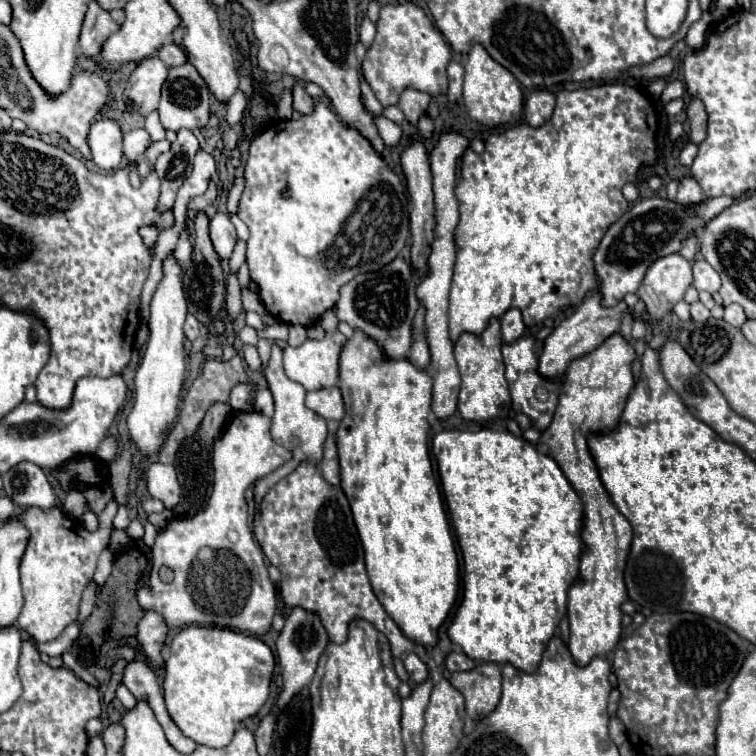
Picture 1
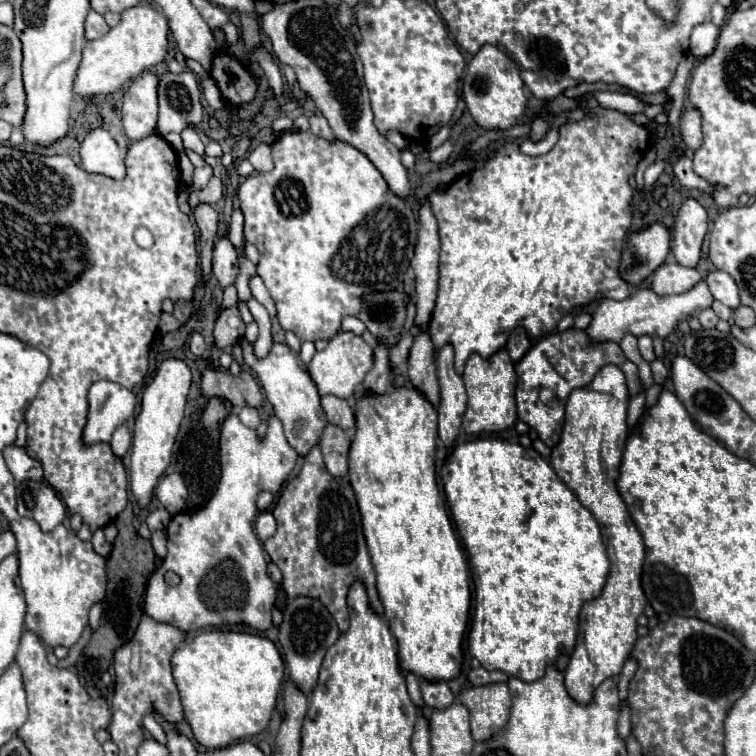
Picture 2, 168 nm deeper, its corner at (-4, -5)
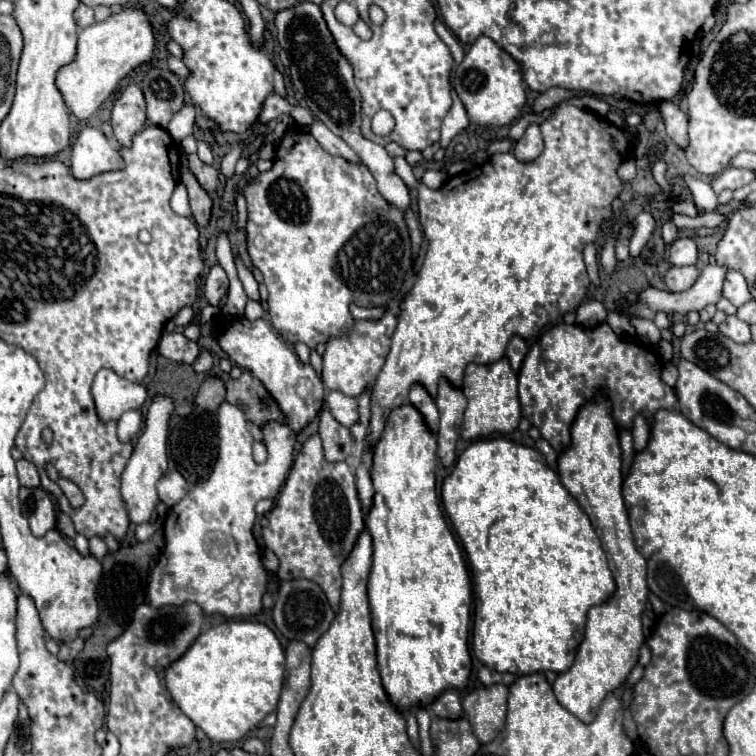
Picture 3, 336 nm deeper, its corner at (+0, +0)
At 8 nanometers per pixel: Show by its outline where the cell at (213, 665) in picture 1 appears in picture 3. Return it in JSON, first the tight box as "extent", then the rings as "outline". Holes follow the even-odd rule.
{"extent":[166,620,284,742],"outline":[[[227,620],[202,632],[178,660],[168,664],[166,688],[178,708],[212,742],[236,742],[276,710],[284,664],[280,640],[268,626],[250,620]]]}

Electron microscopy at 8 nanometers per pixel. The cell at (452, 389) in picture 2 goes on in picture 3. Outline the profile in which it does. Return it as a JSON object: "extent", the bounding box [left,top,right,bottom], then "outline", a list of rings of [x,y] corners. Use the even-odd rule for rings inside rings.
{"extent":[436,378,466,466],"outline":[[[446,378],[440,380],[436,406],[440,410],[440,430],[438,430],[438,456],[444,466],[454,464],[454,448],[458,440],[458,430],[462,424],[462,414],[466,408],[466,396],[460,388],[452,386]]]}

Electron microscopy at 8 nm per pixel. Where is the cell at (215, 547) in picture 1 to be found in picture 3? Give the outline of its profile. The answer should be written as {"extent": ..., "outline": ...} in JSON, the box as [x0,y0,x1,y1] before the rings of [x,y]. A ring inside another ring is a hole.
{"extent":[148,402,296,618],"outline":[[[222,402],[218,410],[218,440],[218,460],[210,478],[194,486],[176,506],[170,508],[166,516],[166,548],[152,570],[148,586],[152,608],[196,602],[206,616],[220,612],[232,618],[256,616],[262,610],[268,574],[252,534],[256,520],[254,506],[262,498],[274,500],[280,492],[294,460],[296,434],[286,424],[268,422],[268,460],[264,464],[256,464],[252,458],[248,420],[238,406]],[[232,580],[239,583],[238,596],[234,598],[226,592],[226,584]]]}

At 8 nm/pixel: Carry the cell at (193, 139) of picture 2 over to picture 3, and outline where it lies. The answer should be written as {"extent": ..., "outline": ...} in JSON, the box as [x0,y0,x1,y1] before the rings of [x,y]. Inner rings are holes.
{"extent":[168,106,194,140],"outline":[[[184,106],[180,112],[176,112],[176,116],[172,118],[172,122],[168,124],[168,132],[174,140],[182,140],[186,136],[192,134],[194,128],[194,108],[192,106]]]}

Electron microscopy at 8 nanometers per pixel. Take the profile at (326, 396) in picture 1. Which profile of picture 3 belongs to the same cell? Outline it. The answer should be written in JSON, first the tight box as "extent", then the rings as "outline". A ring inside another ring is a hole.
{"extent":[326,392,358,428],"outline":[[[328,392],[326,396],[326,408],[330,414],[346,428],[350,428],[358,420],[358,406],[356,400],[342,394],[342,392]]]}

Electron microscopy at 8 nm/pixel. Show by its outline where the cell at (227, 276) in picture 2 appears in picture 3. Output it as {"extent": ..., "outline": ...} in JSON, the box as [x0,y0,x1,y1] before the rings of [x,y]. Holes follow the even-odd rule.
{"extent":[204,264,228,306],"outline":[[[214,264],[206,276],[206,282],[204,282],[204,296],[210,304],[214,306],[220,306],[224,296],[228,292],[228,278],[226,278],[226,272],[220,264]]]}

